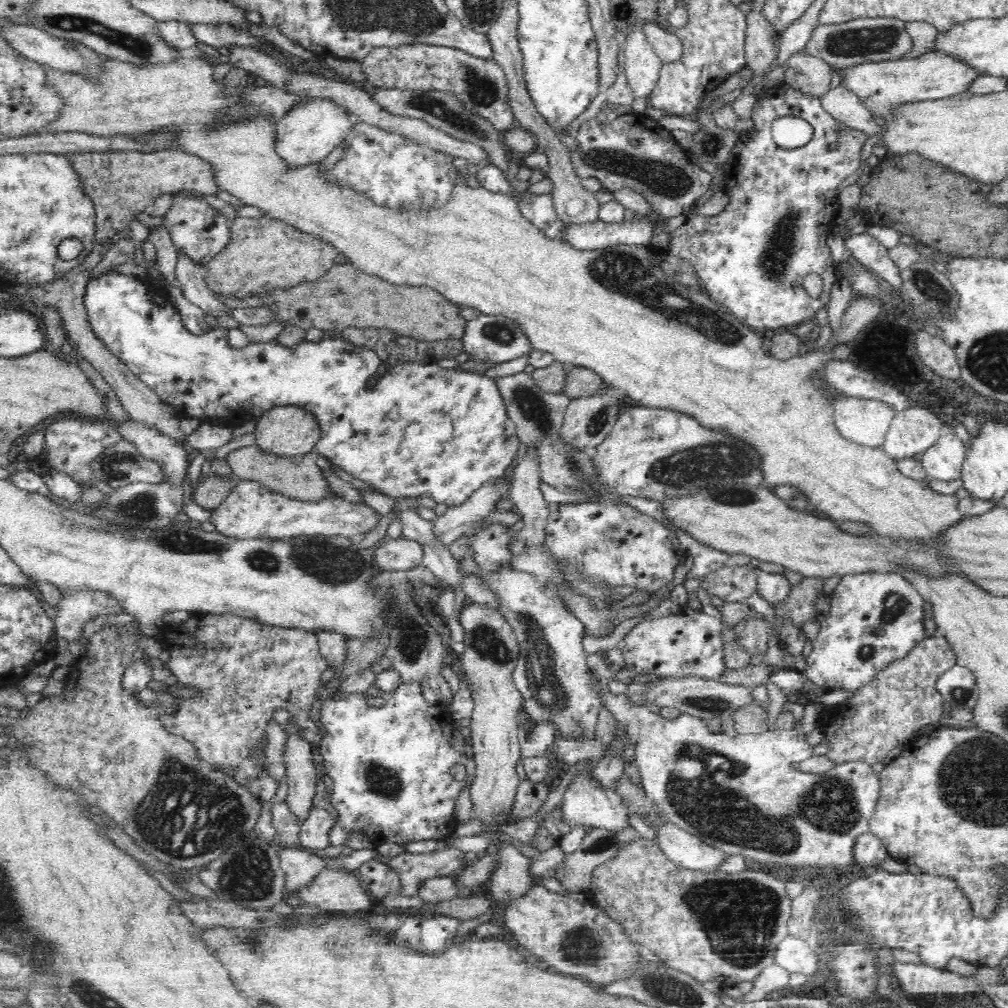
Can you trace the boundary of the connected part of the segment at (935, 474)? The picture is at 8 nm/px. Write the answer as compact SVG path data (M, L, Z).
M948 429L918 459L922 463L925 477L950 482L961 478L966 451L966 444Z

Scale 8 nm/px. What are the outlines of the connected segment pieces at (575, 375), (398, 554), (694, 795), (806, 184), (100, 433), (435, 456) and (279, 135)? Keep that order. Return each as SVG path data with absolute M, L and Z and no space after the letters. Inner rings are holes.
M570 365L568 367L569 378L566 380L565 389L565 395L568 396L568 399L574 401L578 398L591 398L605 392L608 384L598 374Z
M404 535L397 539L387 539L376 550L376 559L384 571L414 568L422 564L423 558L424 543Z
M588 668L589 686L596 693L597 700L602 703L602 706L612 714L612 718L616 720L616 726L625 734L625 740L633 746L635 752L635 760L638 765L638 770L641 774L641 782L645 791L645 796L651 799L658 809L661 809L667 815L667 818L676 827L686 830L689 834L705 841L709 846L720 848L727 852L729 856L741 855L749 863L768 864L780 867L792 868L835 868L836 870L850 869L854 862L854 844L856 838L860 834L870 832L870 820L879 806L880 794L882 794L882 781L880 781L880 773L872 770L871 764L864 761L843 762L839 765L834 765L830 770L822 774L800 772L799 769L792 767L793 762L800 762L802 759L812 755L814 749L808 743L808 733L798 732L793 730L774 730L766 732L750 732L748 734L738 733L734 737L729 737L723 733L713 733L708 729L708 719L690 716L689 714L680 714L676 718L667 719L660 716L657 709L649 707L646 704L638 705L632 702L632 699L623 694L614 694L608 687L607 683L602 682L602 677L594 676L594 672Z
M786 80L782 83L769 88L764 91L761 95L756 96L755 105L753 106L752 117L754 127L749 131L742 133L736 140L733 146L730 161L724 165L723 179L725 181L724 189L728 194L728 204L725 209L719 214L713 216L706 216L702 214L693 214L686 218L681 226L678 226L676 230L672 230L669 233L668 251L678 258L688 259L692 261L692 265L696 267L698 276L701 280L701 286L706 289L707 295L714 301L721 304L726 311L732 313L744 325L749 327L752 331L762 330L762 332L770 332L770 330L780 330L780 328L787 328L791 330L794 327L798 327L802 322L808 319L815 319L816 312L827 308L830 304L830 296L832 296L832 286L838 282L841 278L840 270L836 266L836 262L832 260L832 254L830 248L828 248L827 240L830 240L834 236L835 230L835 218L840 210L841 204L837 202L836 196L838 196L838 188L856 172L860 167L861 162L861 150L864 143L868 140L860 130L856 128L850 128L848 124L838 123L836 119L822 106L822 101L819 98L812 97L802 91L793 89ZM783 116L795 116L800 117L809 122L813 126L813 138L811 142L808 142L806 146L800 148L779 148L779 146L773 140L771 135L771 129L773 122ZM834 140L838 142L838 148L836 150L830 150L828 148L830 143ZM808 274L818 274L823 282L822 293L817 299L812 298L806 289L802 286L802 280L808 276Z
M72 415L51 423L45 429L44 448L46 454L37 459L48 463L48 470L64 472L72 476L75 481L78 481L80 486L92 487L92 482L96 482L92 477L92 473L90 473L90 466L92 466L94 458L107 446L115 445L120 439L122 439L122 435L118 430L118 424L82 420Z
M112 270L89 280L83 303L90 328L92 328L92 332L96 335L96 339L104 343L104 347L116 359L120 359L130 373L138 377L146 386L149 386L166 405L171 405L181 415L192 416L192 418L201 419L202 422L213 422L215 419L219 420L221 424L235 428L246 421L257 422L264 417L264 414L268 414L268 412L277 407L298 407L298 409L311 414L317 420L321 436L314 447L314 451L320 456L323 455L328 462L332 462L332 464L352 475L352 477L367 482L368 486L372 486L372 490L376 490L380 494L392 496L392 498L428 495L435 502L447 504L448 507L464 502L468 495L472 494L473 490L476 490L485 482L502 478L509 465L513 462L519 438L516 434L516 425L513 424L512 418L508 416L506 403L502 399L494 379L477 373L474 374L474 372L464 372L464 370L457 368L446 370L446 368L437 366L434 363L424 364L416 362L400 362L396 366L388 366L388 370L384 374L380 374L383 361L381 356L374 350L371 350L371 348L358 346L340 338L326 338L326 340L320 340L320 342L308 342L308 340L304 339L300 344L296 344L294 348L286 348L284 344L280 344L279 340L276 339L258 344L249 343L244 348L234 348L228 342L229 330L219 328L215 324L212 330L202 334L202 336L195 336L186 330L180 318L180 313L176 309L176 302L172 302L172 294L168 294L168 290L165 287L166 285L161 284L152 286L152 282L147 282L146 285L145 281L139 280L138 277L119 272L118 270ZM376 376L378 376L376 384L370 386L370 380L376 378Z
M307 98L282 120L275 124L275 151L287 168L304 168L322 162L336 148L344 134L352 128L353 121L347 117L346 109L323 98Z

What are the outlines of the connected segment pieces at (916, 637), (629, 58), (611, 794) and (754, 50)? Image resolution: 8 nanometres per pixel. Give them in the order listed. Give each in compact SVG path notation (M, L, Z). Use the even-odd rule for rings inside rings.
M860 571L839 578L830 597L828 618L820 623L818 635L812 643L813 649L806 658L808 679L825 690L842 688L853 691L864 686L889 662L904 658L917 642L926 638L924 601L923 596L896 571Z
M630 24L624 44L624 72L635 97L647 98L652 94L663 65L662 59L647 43L643 33L645 24Z
M590 766L588 770L584 770L563 794L563 811L567 822L573 826L594 826L596 829L606 829L612 833L620 833L630 829L631 810L627 808L622 796L616 791L604 790L593 782L592 769L593 766Z
M762 11L746 12L745 19L745 59L754 75L762 76L772 70L770 65L776 56L774 42L778 32Z

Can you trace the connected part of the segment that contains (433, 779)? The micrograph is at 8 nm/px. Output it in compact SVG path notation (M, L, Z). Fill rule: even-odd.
M403 682L402 684L400 684L400 686L398 686L398 690L394 690L394 692L380 692L380 690L378 690L378 687L375 684L373 684L368 687L366 694L354 692L354 693L346 694L346 696L338 696L338 698L334 698L334 695L332 695L331 697L324 700L324 702L319 702L316 708L317 721L320 725L323 726L323 729L325 730L324 740L320 742L319 751L321 752L321 755L323 756L323 764L326 770L325 773L328 774L328 776L334 782L333 789L331 790L331 804L336 809L336 811L338 811L337 826L344 828L344 830L346 830L346 833L350 835L354 835L354 834L360 835L360 837L370 841L370 843L372 843L374 848L380 846L381 844L386 844L386 842L388 843L392 842L394 844L398 844L398 846L400 847L406 847L406 845L410 844L410 842L420 842L420 840L421 841L431 840L431 839L446 840L446 838L448 838L451 835L448 824L454 821L453 814L456 808L456 800L458 798L458 795L460 794L460 790L464 790L464 788L466 788L466 786L470 784L468 780L466 780L466 782L455 781L453 775L450 773L451 768L455 768L460 765L461 752L458 752L458 750L454 750L454 748L452 747L452 733L454 732L455 728L452 726L453 720L450 716L449 709L443 708L441 705L438 705L438 704L436 705L428 704L428 702L426 702L426 699L422 696L421 685L422 685L421 683L417 683L417 682L411 682L408 684ZM370 698L378 698L378 699L384 700L384 706L370 706Z

